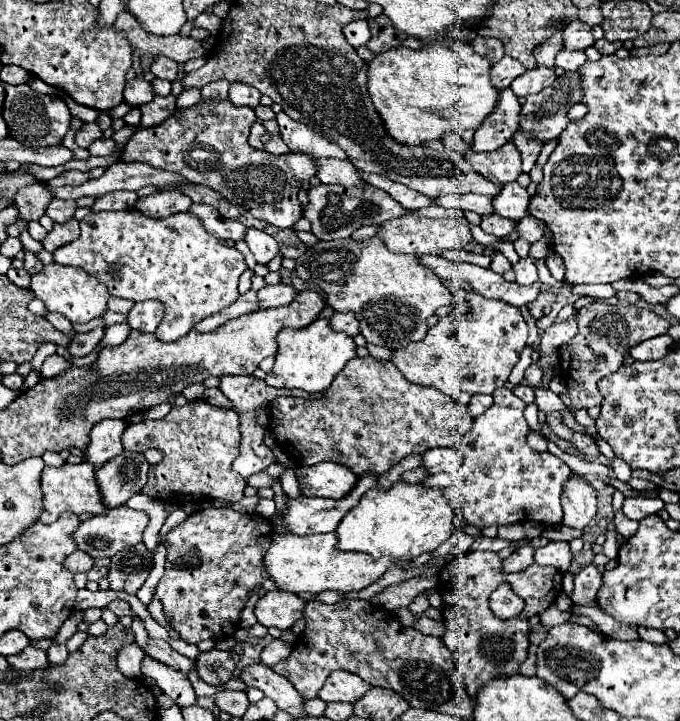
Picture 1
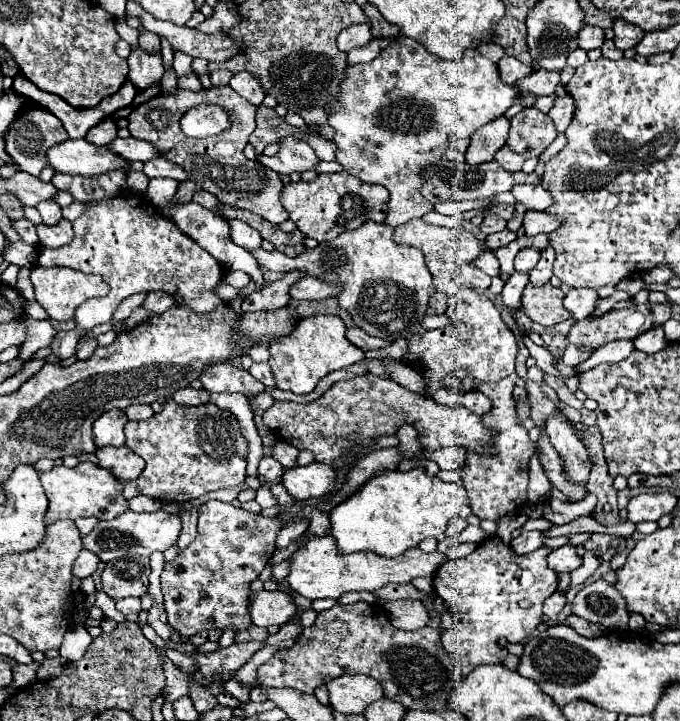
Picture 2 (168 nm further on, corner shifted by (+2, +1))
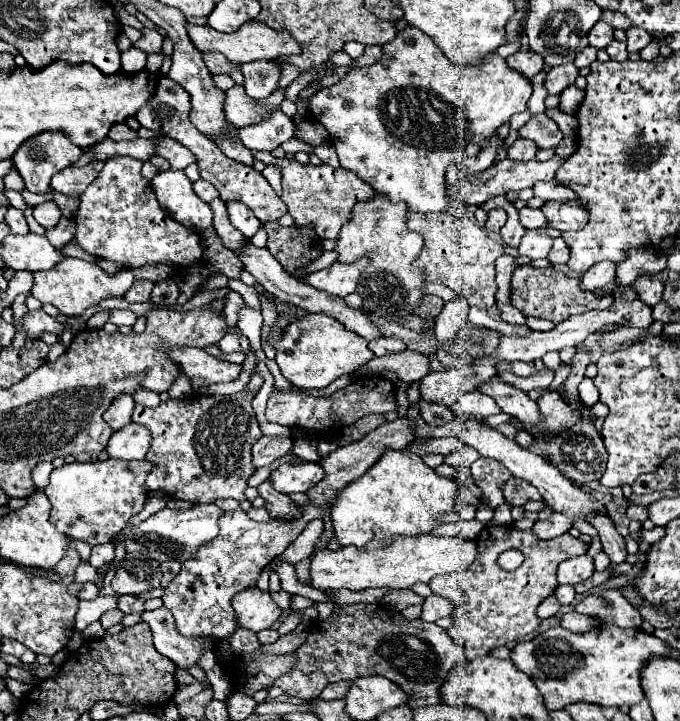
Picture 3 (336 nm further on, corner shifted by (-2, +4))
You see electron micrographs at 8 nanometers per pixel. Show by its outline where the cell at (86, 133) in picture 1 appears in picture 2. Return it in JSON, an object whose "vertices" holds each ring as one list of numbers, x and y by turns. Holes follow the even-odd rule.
{"vertices":[[108,116,100,124,96,124,94,128,90,128,90,132,86,134,86,140,90,140,96,146,104,146,104,144,110,144,116,136,118,136,116,122,112,122,112,118]]}

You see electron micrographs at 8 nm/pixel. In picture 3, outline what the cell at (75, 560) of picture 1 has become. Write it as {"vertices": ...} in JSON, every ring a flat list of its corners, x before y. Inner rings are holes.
{"vertices":[[104,543,104,545,94,545,88,563,92,567,102,567,104,563,110,563,114,559,114,545,112,543]]}

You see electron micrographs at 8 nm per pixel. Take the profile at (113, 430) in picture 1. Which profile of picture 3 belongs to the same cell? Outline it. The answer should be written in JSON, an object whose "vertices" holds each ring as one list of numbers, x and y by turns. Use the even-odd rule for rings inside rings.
{"vertices":[[120,395,120,399,114,399,110,409,104,413,104,421,112,427,112,431,120,431,132,423,132,411,134,411,132,395]]}

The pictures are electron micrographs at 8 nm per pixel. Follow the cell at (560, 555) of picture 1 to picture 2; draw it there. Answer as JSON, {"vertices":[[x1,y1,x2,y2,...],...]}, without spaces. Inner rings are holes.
{"vertices":[[566,544,562,548,556,548,548,556,548,566,554,572,558,572,558,574,562,574,562,572,574,572,580,564,582,564,582,558,576,554,574,546,570,546,570,544]]}

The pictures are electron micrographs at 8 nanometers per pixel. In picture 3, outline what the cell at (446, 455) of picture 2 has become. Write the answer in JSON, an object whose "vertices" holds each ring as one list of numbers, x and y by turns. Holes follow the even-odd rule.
{"vertices":[[462,445,458,451,446,455,444,463,452,465,452,467,470,467,474,463,474,459,478,459,478,453,470,445]]}

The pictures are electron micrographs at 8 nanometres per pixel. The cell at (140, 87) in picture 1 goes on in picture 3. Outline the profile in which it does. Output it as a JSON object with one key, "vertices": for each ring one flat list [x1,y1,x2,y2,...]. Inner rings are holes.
{"vertices":[[144,29,142,31,144,35,142,35,142,39,140,41,136,41,134,45,140,49,140,51,144,51,146,55,152,55,152,53,160,53,162,51,162,35,158,33,158,31,152,31,152,29]]}

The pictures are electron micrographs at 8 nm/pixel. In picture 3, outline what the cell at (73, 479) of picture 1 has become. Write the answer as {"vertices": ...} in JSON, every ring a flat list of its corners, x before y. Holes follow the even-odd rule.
{"vertices":[[92,461,92,463,64,463,60,469,54,469,50,473,50,483,44,487,44,493,48,495,52,503,50,521,58,527,60,533,86,541,90,545,98,543,110,543,112,535,116,535,134,515,138,515,148,499,148,491,144,491,144,481,148,477,148,471,152,469,152,463,148,461]]}

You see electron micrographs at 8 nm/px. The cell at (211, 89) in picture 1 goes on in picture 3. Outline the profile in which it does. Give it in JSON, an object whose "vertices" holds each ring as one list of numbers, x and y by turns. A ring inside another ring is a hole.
{"vertices":[[212,53,206,57,206,65,212,73,232,73,234,69,240,69,240,65,232,65,228,59,224,59,218,53]]}

